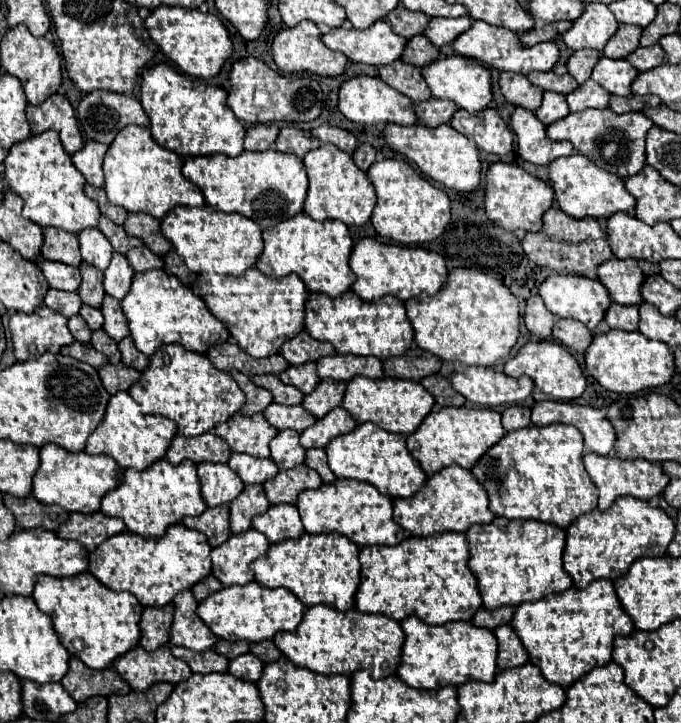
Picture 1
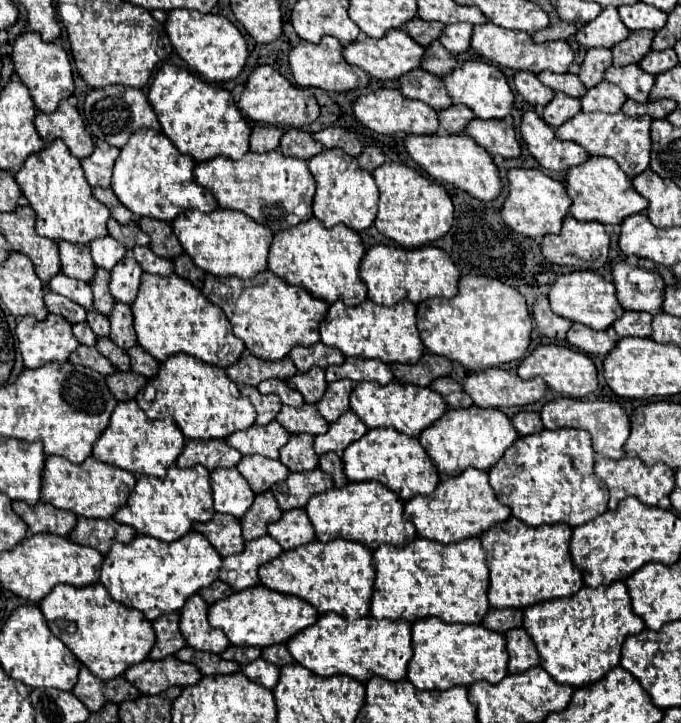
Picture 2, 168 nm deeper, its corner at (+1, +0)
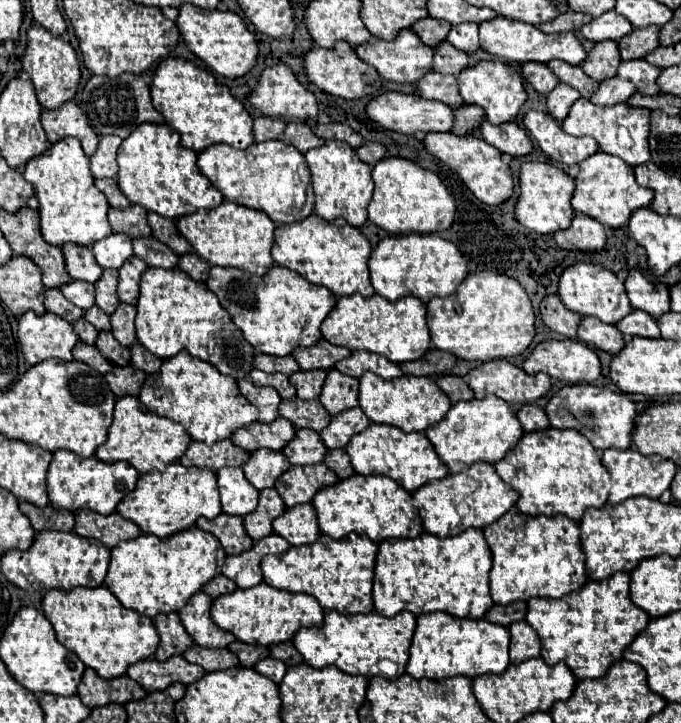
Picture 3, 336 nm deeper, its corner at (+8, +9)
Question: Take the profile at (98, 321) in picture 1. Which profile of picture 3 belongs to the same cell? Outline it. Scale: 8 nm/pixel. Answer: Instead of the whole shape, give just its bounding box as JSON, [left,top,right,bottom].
[84,307,110,331]

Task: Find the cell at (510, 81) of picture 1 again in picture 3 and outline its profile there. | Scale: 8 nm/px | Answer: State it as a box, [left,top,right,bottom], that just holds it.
[522,61,560,95]

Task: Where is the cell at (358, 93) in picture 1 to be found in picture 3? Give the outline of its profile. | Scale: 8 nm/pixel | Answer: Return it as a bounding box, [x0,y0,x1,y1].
[366,93,454,135]

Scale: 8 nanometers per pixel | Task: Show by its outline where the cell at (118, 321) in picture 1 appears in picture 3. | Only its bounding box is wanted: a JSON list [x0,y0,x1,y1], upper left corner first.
[110,303,136,347]

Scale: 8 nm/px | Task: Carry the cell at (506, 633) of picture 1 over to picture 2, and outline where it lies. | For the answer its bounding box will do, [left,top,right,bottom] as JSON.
[505,628,539,674]

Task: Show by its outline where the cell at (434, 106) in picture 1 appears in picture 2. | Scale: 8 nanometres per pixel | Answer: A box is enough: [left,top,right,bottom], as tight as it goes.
[439,104,473,134]

